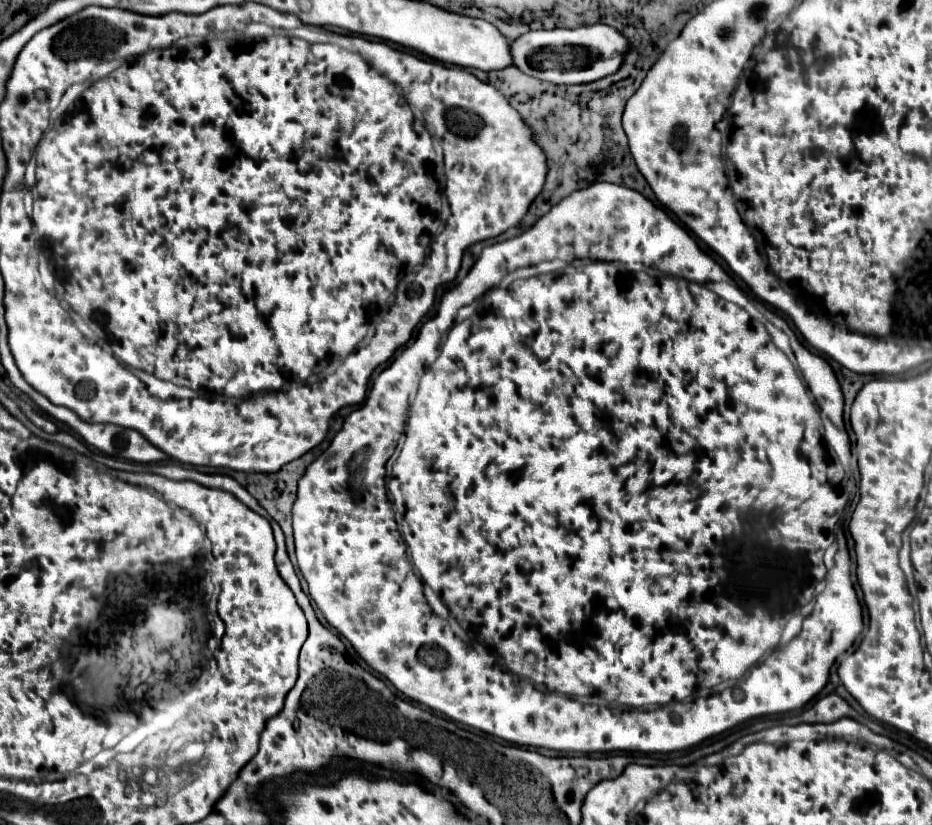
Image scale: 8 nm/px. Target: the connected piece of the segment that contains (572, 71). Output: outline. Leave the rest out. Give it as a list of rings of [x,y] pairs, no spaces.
[[[592,24],[574,30],[530,30],[510,42],[512,64],[526,76],[550,84],[586,84],[604,78],[620,68],[624,48],[628,48],[624,36],[606,24]]]

